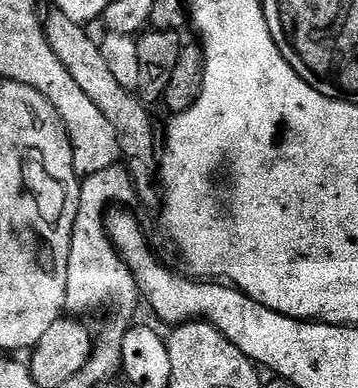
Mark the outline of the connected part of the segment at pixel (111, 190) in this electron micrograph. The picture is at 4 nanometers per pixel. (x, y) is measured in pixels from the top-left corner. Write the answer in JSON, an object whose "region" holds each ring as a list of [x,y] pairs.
{"region":[[[116,164],[105,168],[105,172],[97,172],[93,176],[82,179],[79,187],[79,207],[77,220],[73,223],[73,240],[69,248],[69,276],[67,277],[67,305],[66,309],[75,316],[87,316],[90,310],[99,310],[102,306],[115,306],[121,317],[127,318],[135,310],[135,305],[140,305],[141,295],[139,283],[131,274],[131,269],[124,264],[115,246],[107,235],[106,217],[108,209],[116,204],[127,204],[130,198],[136,197],[135,185],[131,183],[131,174],[126,165]]]}

